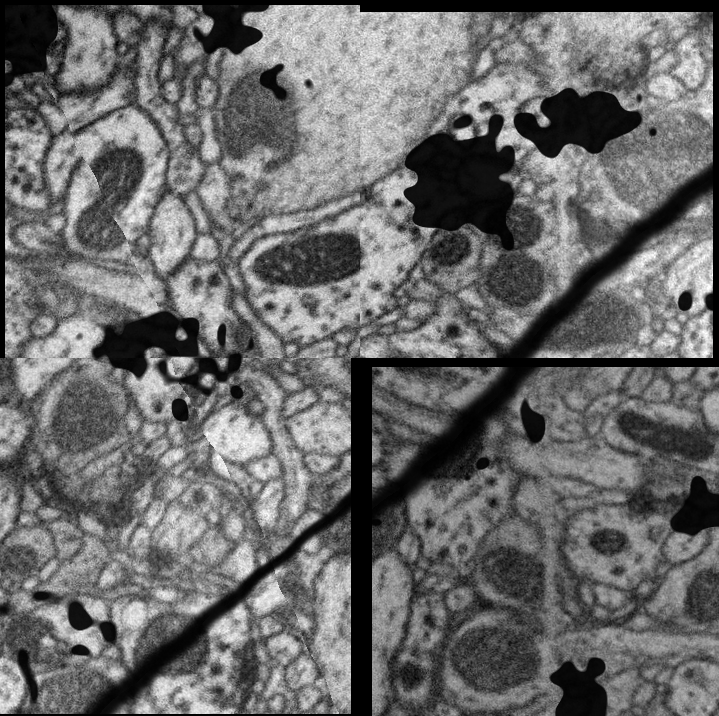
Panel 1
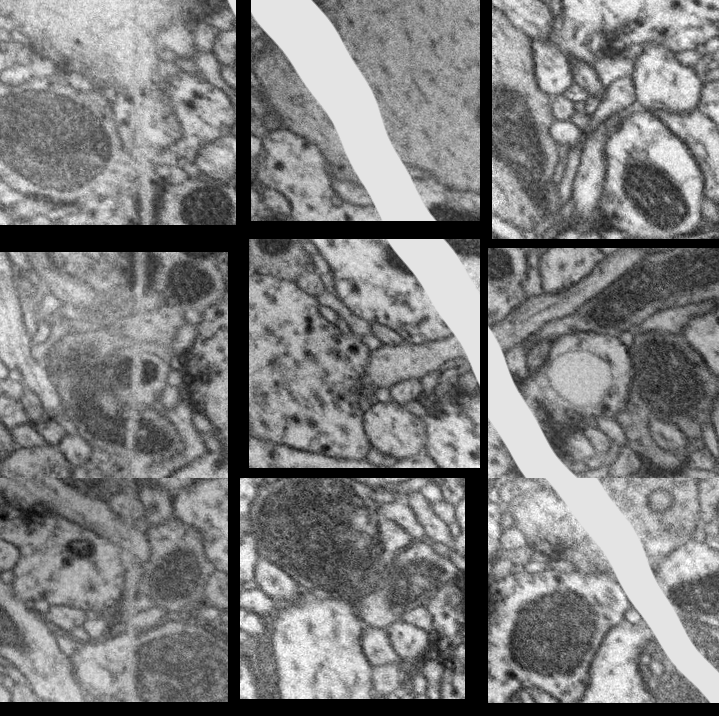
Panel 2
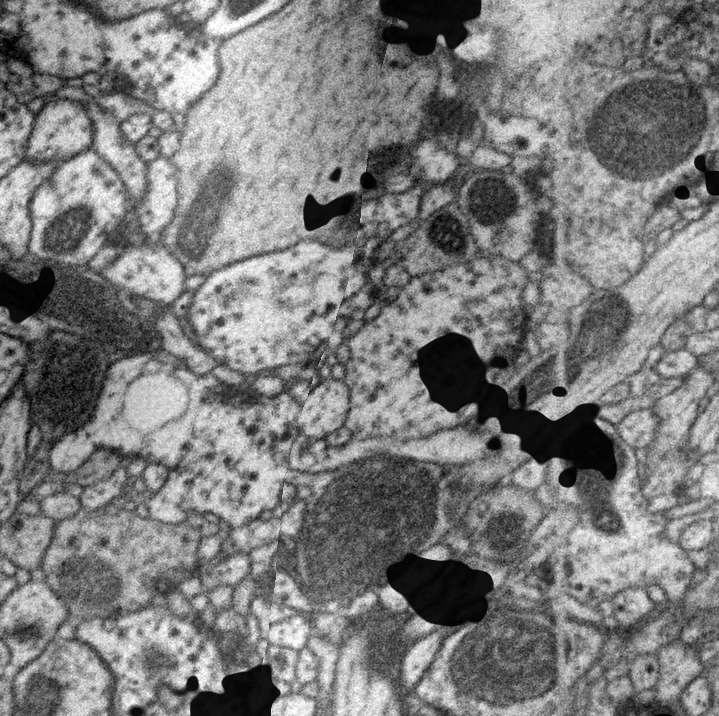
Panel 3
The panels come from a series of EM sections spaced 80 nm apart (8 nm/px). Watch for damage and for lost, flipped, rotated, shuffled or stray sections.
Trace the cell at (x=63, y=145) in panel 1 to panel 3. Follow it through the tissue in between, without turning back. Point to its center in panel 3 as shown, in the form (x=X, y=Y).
(x=4, y=210)

